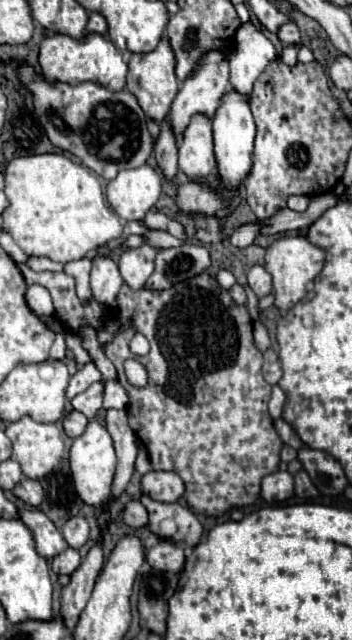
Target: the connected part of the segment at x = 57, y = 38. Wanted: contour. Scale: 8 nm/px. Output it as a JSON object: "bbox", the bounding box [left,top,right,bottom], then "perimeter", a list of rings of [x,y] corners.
{"bbox":[39,34,127,90],"perimeter":[[[65,34],[47,36],[39,48],[39,64],[43,70],[43,78],[47,82],[65,82],[65,84],[81,84],[81,82],[95,82],[107,86],[109,90],[123,90],[127,64],[121,52],[115,48],[111,40],[105,40],[101,34],[89,34],[85,40],[73,40]]]}

